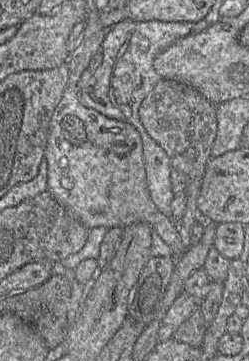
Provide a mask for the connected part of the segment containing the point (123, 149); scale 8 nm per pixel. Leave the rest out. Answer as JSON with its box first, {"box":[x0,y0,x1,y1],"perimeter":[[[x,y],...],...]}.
{"box":[43,86,186,260],"perimeter":[[[66,86],[52,113],[43,157],[47,162],[47,192],[86,227],[125,227],[145,222],[170,247],[175,260],[183,255],[186,248],[181,243],[176,225],[158,210],[149,193],[140,133],[129,123],[108,118],[82,105],[77,86]]]}

